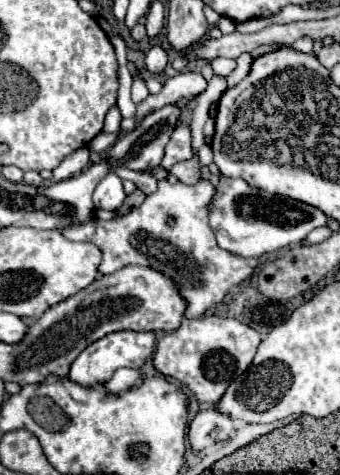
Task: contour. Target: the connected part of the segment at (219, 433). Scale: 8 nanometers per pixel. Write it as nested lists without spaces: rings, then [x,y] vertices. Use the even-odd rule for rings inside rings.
[[[206,408],[206,410],[200,410],[190,422],[188,440],[194,450],[204,450],[216,442],[230,438],[232,430],[234,426],[230,416],[218,412],[216,408]]]

